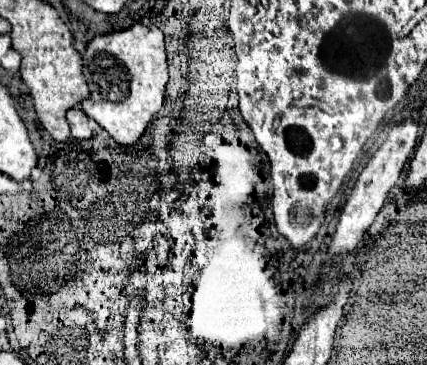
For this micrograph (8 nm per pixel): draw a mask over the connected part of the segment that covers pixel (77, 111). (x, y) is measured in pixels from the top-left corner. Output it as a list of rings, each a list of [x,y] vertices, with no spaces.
[[[71,108],[71,112],[67,110],[67,122],[71,126],[71,136],[77,140],[85,140],[91,138],[93,132],[89,128],[89,118],[81,108]]]

